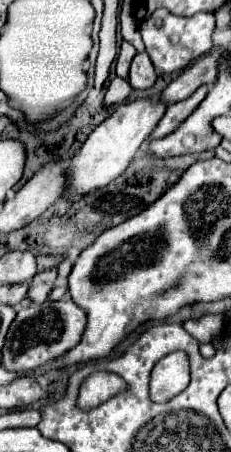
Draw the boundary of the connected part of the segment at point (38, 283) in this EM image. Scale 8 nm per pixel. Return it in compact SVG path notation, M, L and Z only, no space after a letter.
M47 270L47 272L41 272L37 274L31 284L29 284L29 298L33 302L43 302L47 300L49 292L53 290L55 286L55 280L57 280L57 270Z

